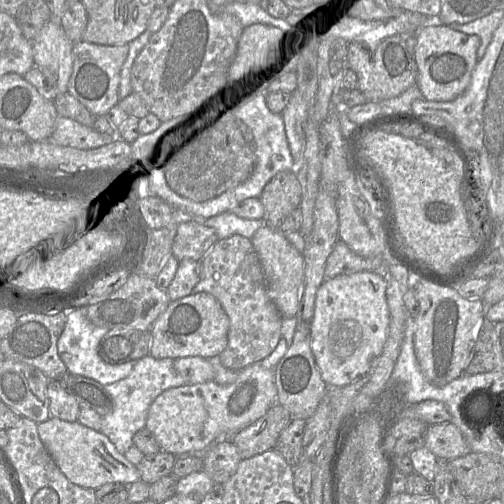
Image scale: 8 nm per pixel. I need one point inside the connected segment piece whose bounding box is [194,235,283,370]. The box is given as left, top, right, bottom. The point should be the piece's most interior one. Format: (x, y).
(231, 271)

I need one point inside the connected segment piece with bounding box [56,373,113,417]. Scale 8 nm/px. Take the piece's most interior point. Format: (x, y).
(89, 393)

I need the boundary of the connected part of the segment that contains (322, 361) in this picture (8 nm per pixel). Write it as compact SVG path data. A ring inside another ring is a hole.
M359 271L325 279L316 293L311 321L311 350L322 380L329 386L345 386L365 376L387 339L389 310L386 301L387 282L374 271Z

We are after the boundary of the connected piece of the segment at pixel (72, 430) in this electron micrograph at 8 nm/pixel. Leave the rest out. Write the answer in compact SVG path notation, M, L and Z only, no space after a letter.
M51 417L38 423L38 435L61 472L75 485L96 490L108 483L131 485L141 480L137 466L119 453L107 436L78 421L68 422Z

